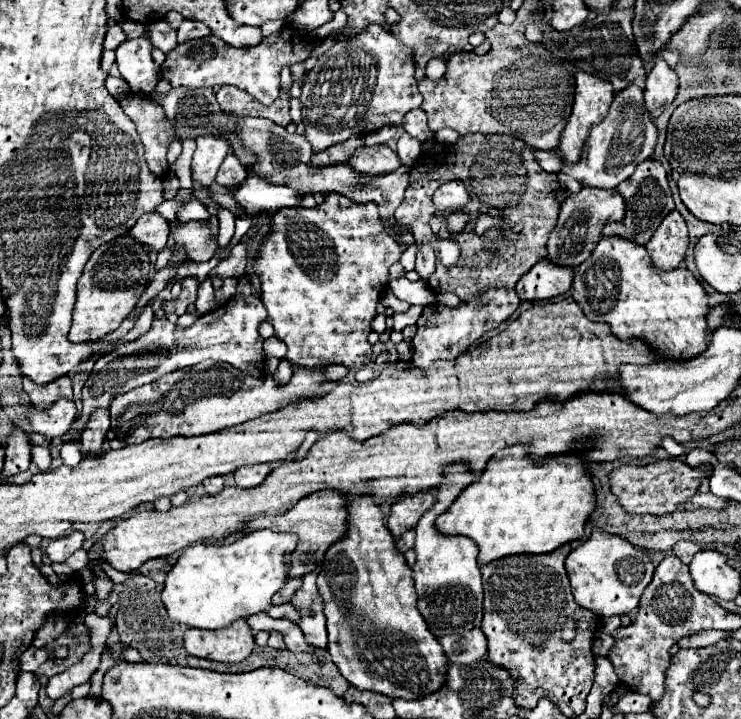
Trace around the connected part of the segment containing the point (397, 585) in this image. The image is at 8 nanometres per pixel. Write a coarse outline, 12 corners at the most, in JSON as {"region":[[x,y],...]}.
{"region":[[372,495],[322,561],[328,653],[360,691],[440,689],[416,609]]}

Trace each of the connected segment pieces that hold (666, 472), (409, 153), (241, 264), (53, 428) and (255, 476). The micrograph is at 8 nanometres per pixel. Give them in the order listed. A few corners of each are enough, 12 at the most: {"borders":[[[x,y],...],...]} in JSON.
{"borders":[[[680,459],[622,465],[612,493],[628,513],[666,515],[710,467]],[[408,133],[398,139],[400,165],[412,167],[422,153],[418,139]],[[244,243],[232,248],[216,271],[224,278],[246,275]],[[60,399],[48,409],[32,409],[36,433],[64,435],[76,417],[76,405]],[[268,463],[238,467],[238,487],[260,485],[272,469]]]}

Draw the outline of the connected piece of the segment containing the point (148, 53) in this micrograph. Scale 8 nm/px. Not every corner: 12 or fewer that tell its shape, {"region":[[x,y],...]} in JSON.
{"region":[[148,29],[116,49],[116,63],[134,93],[160,81]]}

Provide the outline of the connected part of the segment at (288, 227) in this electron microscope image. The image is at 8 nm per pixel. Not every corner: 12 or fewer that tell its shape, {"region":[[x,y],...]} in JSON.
{"region":[[376,203],[284,207],[260,247],[298,367],[372,361],[404,247]]}

